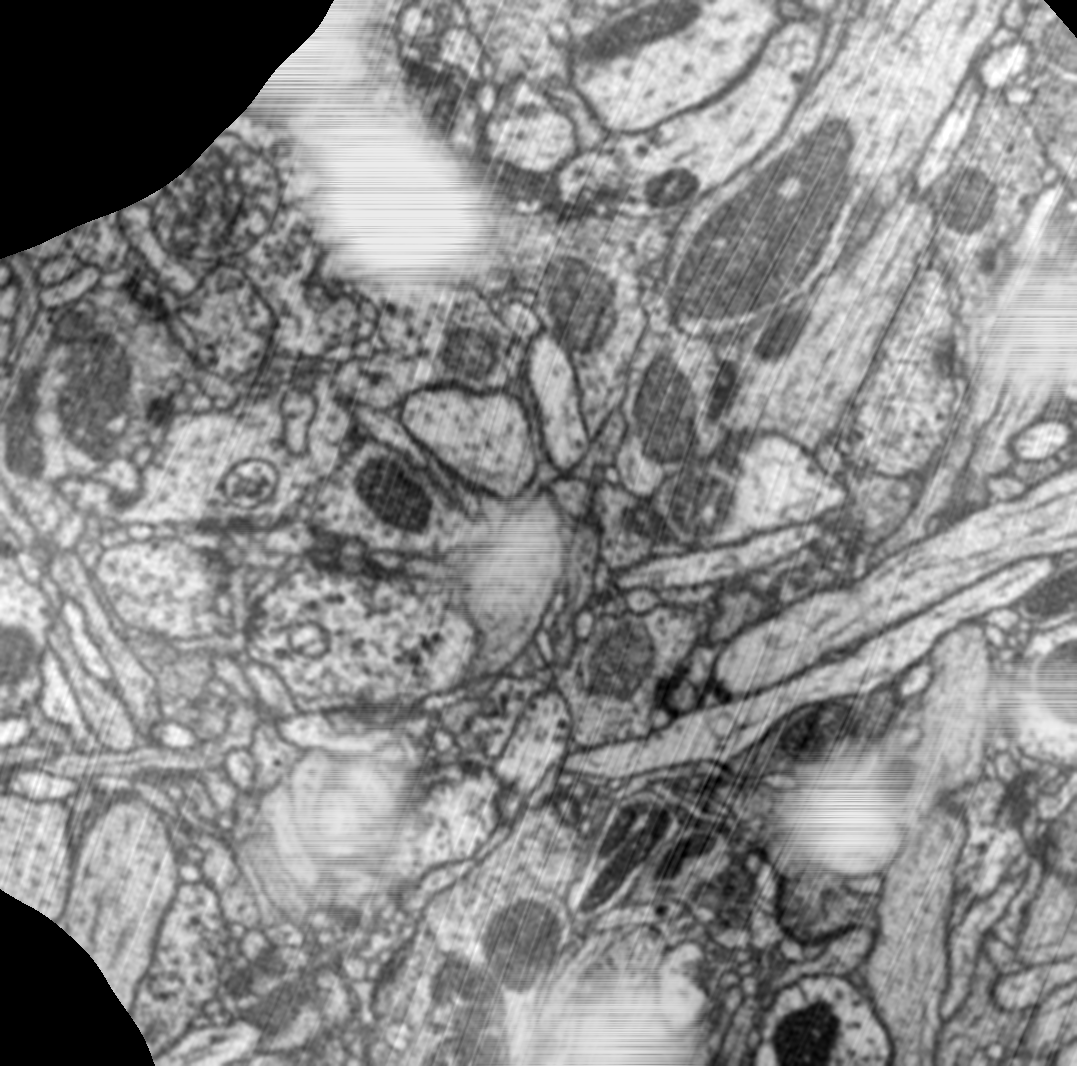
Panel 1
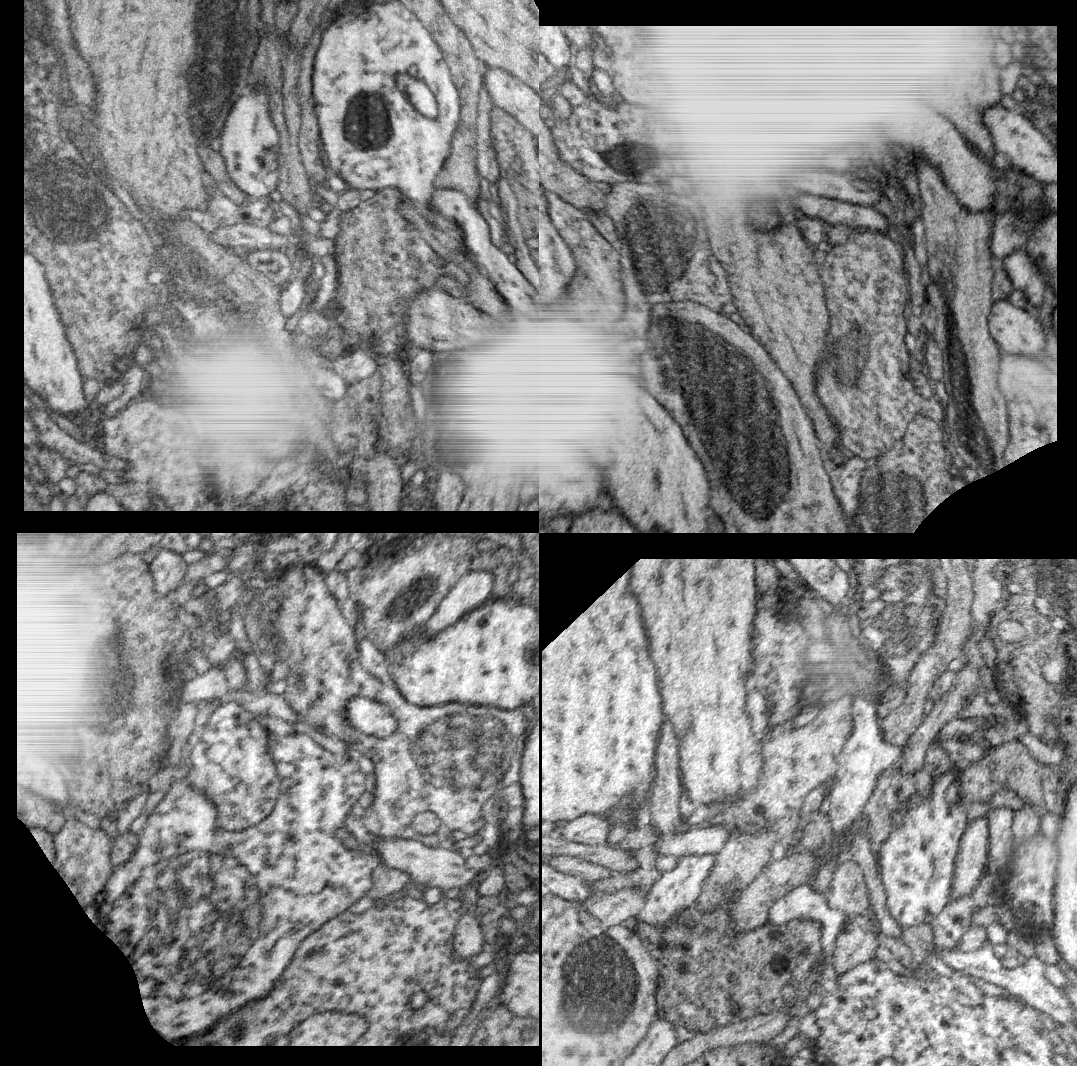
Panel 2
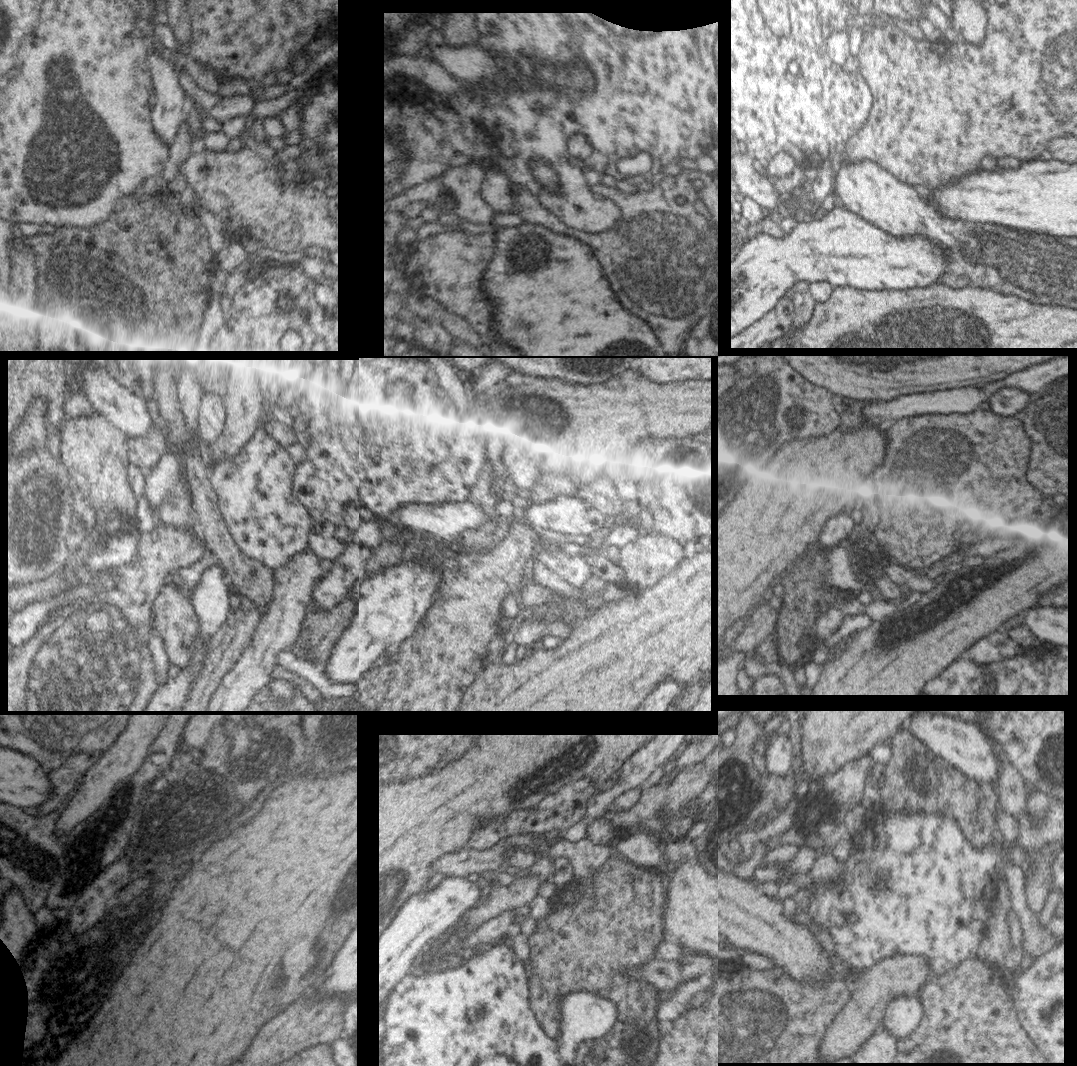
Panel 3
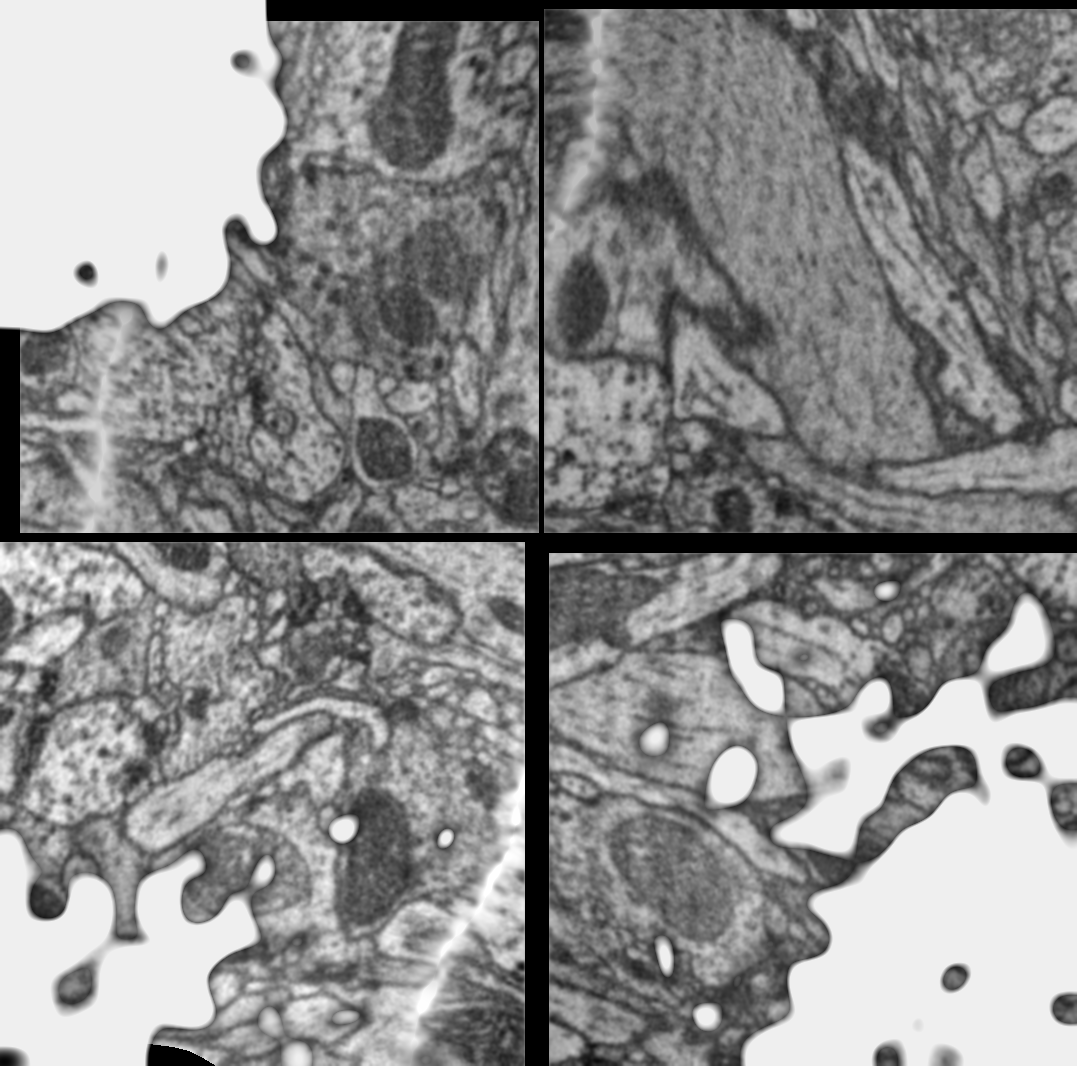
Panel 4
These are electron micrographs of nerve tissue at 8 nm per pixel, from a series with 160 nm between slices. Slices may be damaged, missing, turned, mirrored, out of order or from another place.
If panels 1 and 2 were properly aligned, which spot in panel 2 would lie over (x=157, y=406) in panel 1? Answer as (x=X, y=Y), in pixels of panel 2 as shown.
(x=172, y=674)

